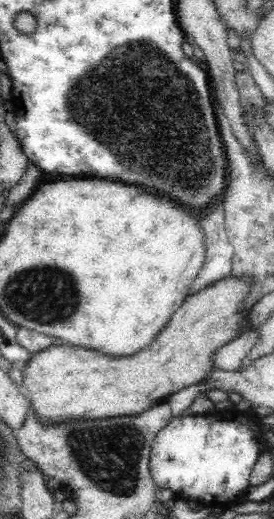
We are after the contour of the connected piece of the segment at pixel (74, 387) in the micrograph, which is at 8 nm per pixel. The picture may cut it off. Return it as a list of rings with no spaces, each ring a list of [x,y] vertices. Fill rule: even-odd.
[[[227,276],[210,287],[190,294],[184,303],[171,315],[171,320],[143,350],[131,356],[100,355],[87,348],[69,344],[51,345],[41,352],[34,353],[22,364],[23,398],[28,399],[30,412],[36,415],[45,427],[66,423],[65,420],[95,420],[116,416],[135,416],[145,412],[152,405],[164,402],[172,394],[193,384],[201,383],[214,368],[212,354],[224,344],[241,334],[240,301],[247,296],[248,279]]]

